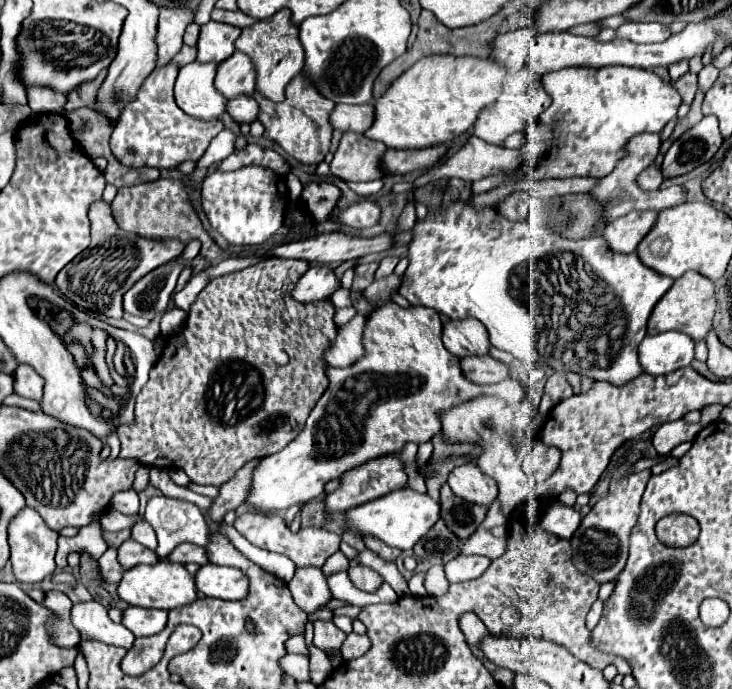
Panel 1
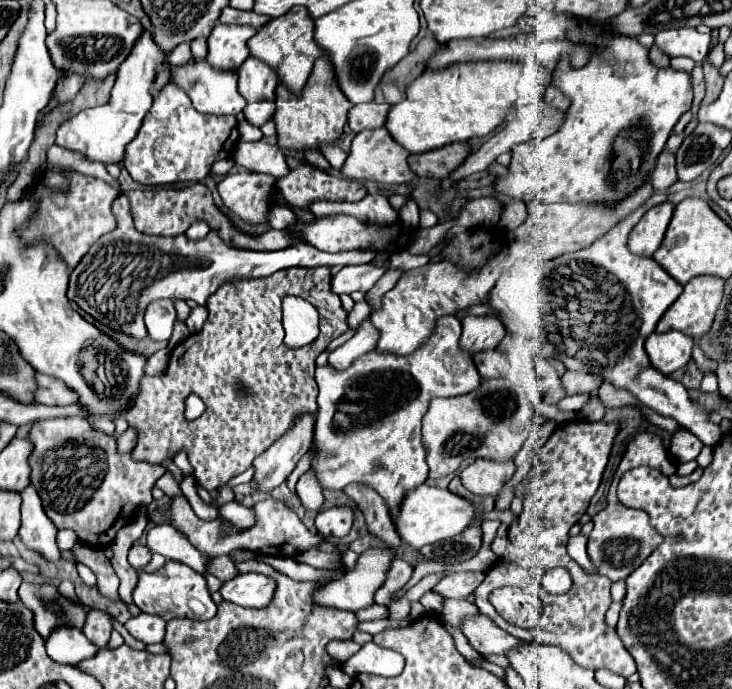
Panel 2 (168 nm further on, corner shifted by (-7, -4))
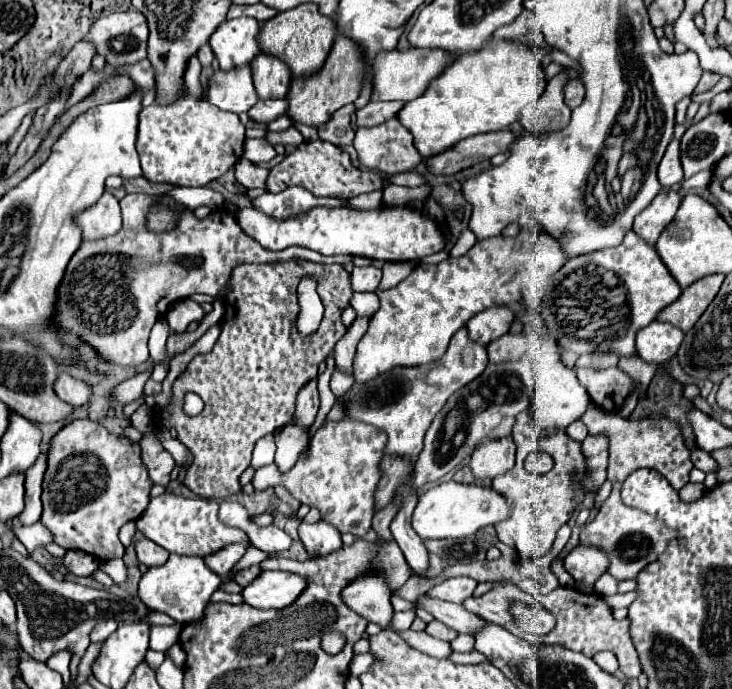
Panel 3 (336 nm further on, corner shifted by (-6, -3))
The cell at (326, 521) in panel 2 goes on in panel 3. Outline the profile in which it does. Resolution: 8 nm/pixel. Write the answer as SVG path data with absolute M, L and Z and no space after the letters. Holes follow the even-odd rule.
M322 520L316 524L302 522L298 526L298 534L300 534L300 540L302 540L306 552L310 554L310 558L328 556L328 554L336 552L338 548L342 548L340 532Z

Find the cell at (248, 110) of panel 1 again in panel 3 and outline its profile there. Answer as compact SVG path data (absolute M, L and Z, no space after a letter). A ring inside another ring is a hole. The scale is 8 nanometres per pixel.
M282 98L282 100L258 100L254 104L254 108L248 110L248 114L256 122L270 124L272 120L276 120L278 116L282 116L286 112L286 100L288 98Z

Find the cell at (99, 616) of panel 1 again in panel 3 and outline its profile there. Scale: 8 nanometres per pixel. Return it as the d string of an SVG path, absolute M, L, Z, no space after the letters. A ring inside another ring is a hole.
M180 643L174 644L165 654L179 668L182 668L184 666L187 655L184 652L182 646L180 646Z

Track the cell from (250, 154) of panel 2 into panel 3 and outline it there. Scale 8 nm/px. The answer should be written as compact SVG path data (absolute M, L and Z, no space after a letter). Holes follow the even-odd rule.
M266 138L246 140L244 142L244 158L254 162L254 164L270 162L274 156L276 156L276 150L274 150L274 146Z

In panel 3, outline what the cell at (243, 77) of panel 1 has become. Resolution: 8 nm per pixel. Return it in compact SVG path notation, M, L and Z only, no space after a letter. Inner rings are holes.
M258 54L252 62L252 70L254 86L262 100L284 98L288 94L292 72L280 58L270 54Z

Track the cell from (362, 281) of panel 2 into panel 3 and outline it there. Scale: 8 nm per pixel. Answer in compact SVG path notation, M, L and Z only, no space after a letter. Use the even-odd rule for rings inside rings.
M374 266L352 270L352 290L354 292L376 292L382 280L382 270Z

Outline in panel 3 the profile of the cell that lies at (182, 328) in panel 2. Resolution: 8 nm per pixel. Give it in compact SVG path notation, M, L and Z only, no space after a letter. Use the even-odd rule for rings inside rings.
M190 298L178 300L166 314L166 320L174 332L184 332L190 322L202 322L202 318L204 318L202 306Z

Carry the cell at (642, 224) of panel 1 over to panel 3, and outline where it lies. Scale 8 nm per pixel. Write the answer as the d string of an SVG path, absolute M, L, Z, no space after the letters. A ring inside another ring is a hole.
M662 190L648 208L644 208L634 220L634 232L642 236L648 244L656 244L662 230L672 222L678 206L682 202L680 192Z

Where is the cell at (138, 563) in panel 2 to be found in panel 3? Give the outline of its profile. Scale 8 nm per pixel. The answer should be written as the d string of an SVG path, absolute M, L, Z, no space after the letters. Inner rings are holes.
M144 538L144 540L140 540L140 542L136 544L136 554L138 554L140 564L146 564L148 568L150 568L150 566L160 566L160 564L164 564L164 562L168 560L168 556L170 556L170 552L166 552L162 546L154 544L154 542L148 540L148 538Z

